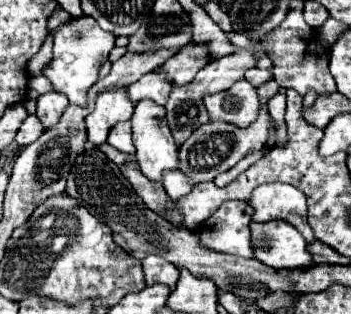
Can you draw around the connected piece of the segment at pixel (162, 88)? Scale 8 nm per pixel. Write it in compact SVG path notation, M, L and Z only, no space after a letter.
M157 72L143 76L141 80L137 80L137 84L131 84L127 88L129 100L133 104L137 104L141 100L153 100L155 104L163 106L169 98L169 92L171 92L169 80L165 80L165 76L157 76Z

